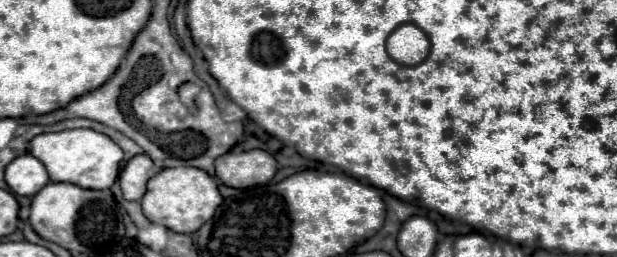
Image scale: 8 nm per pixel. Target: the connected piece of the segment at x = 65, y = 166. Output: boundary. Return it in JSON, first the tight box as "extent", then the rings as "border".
{"extent":[30,128,124,190],"border":[[[90,128],[38,134],[36,138],[30,140],[30,154],[46,166],[52,182],[70,182],[80,188],[92,190],[110,188],[118,180],[120,164],[124,158],[122,148],[118,148],[118,144]]]}

